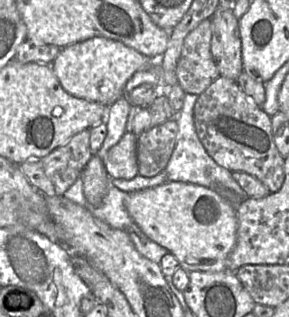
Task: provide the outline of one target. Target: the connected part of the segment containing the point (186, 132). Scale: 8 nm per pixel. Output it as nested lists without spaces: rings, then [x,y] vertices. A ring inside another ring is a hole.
[[[185,94],[184,103],[175,119],[178,124],[178,133],[176,136],[176,145],[170,161],[166,167],[167,181],[178,181],[184,183],[197,184],[214,190],[215,184],[221,184],[234,191],[239,198],[245,200],[248,198],[243,189],[233,179],[232,172],[219,166],[207,153],[203,144],[198,138],[194,125],[194,106],[198,95]]]

